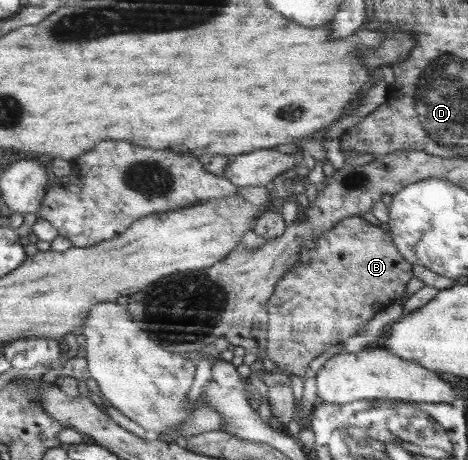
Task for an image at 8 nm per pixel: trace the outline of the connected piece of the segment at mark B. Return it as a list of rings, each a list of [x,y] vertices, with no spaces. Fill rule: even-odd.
[[[361,215],[349,216],[327,232],[317,234],[312,255],[309,263],[299,261],[287,271],[267,302],[269,346],[266,352],[269,359],[277,365],[271,373],[265,373],[263,382],[269,388],[275,383],[286,383],[291,386],[288,374],[300,376],[305,382],[305,375],[309,373],[309,363],[315,357],[325,353],[330,346],[361,333],[365,323],[369,323],[377,313],[387,309],[393,303],[393,299],[401,297],[405,293],[407,283],[413,279],[411,263],[393,245],[393,239],[385,231],[381,231],[379,226],[371,225]]]

